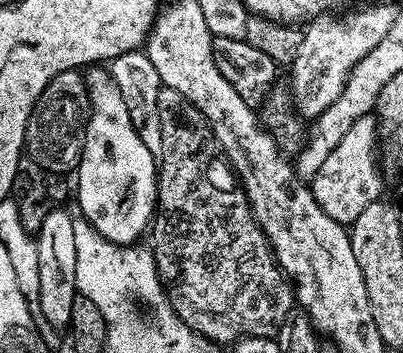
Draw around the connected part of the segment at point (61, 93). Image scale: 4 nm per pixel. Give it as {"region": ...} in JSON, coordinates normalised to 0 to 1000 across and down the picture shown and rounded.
{"region":[[[199,198],[146,207],[107,252],[62,368],[62,428],[107,479],[154,501],[169,499],[169,484],[189,487],[221,351],[221,275]]]}

